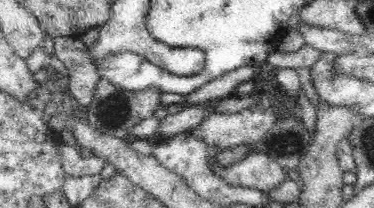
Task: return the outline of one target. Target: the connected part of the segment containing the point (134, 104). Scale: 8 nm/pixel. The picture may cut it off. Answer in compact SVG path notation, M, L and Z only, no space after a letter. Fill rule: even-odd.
M100 78L94 90L94 100L90 102L87 108L87 121L94 127L94 130L117 136L118 138L128 139L128 132L140 124L142 120L152 116L154 111L161 105L161 90L157 88L146 88L140 92L130 92L129 90L114 91L113 84L105 78Z

